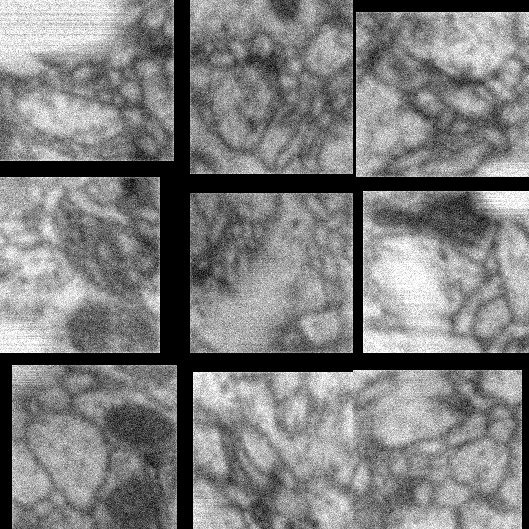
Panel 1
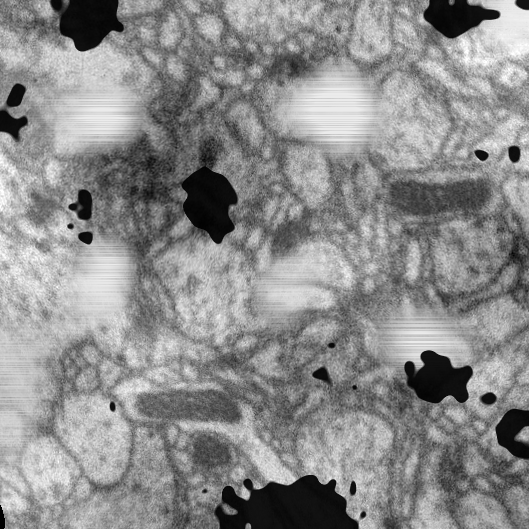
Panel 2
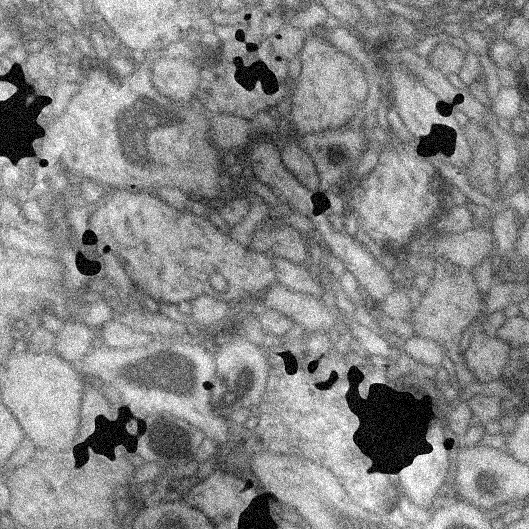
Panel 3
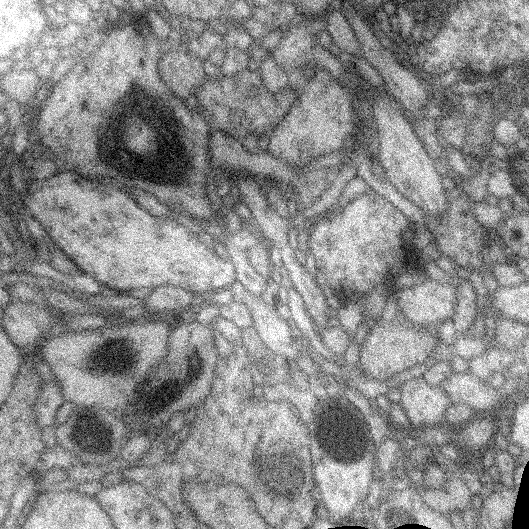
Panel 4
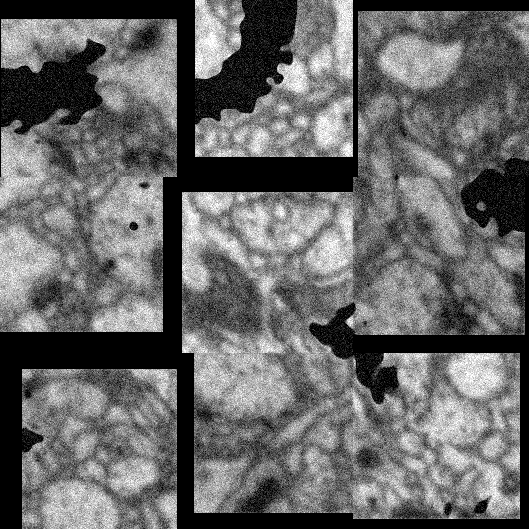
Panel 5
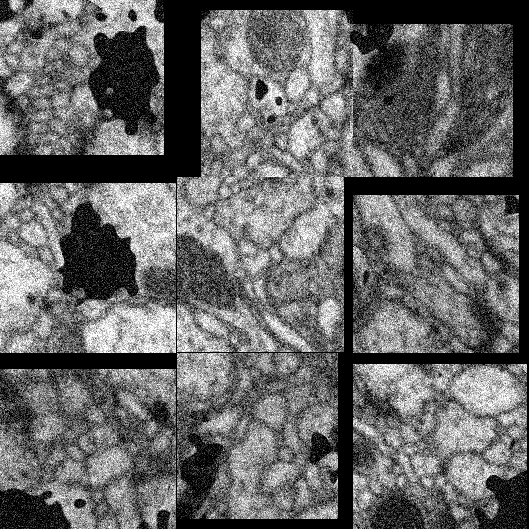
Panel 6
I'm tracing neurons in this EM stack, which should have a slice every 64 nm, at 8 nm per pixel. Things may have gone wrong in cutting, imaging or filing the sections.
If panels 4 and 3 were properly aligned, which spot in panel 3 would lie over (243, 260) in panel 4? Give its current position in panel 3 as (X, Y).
(273, 250)

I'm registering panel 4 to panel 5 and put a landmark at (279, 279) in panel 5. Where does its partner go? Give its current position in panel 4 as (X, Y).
(240, 167)

